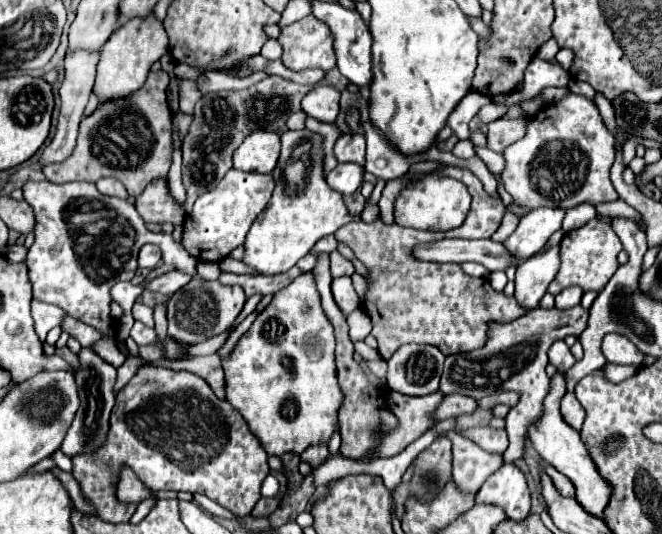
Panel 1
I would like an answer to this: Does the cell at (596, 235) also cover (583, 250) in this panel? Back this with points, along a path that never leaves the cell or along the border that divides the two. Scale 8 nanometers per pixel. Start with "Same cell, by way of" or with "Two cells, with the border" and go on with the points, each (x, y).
Same cell, by way of (592, 241)

